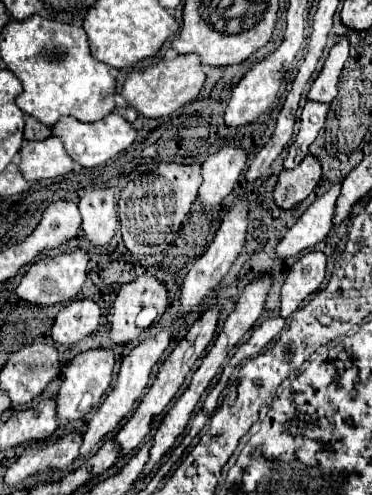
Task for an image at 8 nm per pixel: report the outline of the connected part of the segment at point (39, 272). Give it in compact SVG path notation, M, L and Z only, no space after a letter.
M83 249L67 251L65 255L57 255L47 261L39 261L35 265L27 267L27 273L23 275L21 283L17 285L17 295L31 303L31 305L59 305L75 299L87 279L87 263L89 255Z

